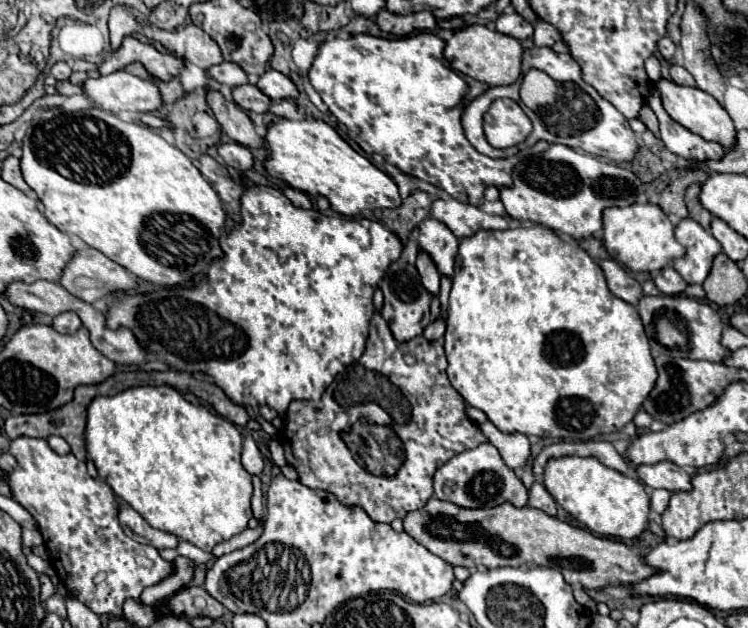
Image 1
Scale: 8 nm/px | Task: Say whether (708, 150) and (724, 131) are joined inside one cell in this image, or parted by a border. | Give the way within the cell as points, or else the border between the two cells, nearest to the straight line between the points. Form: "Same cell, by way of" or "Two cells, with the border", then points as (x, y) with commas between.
Two cells, with the border (657, 88), (660, 90), (664, 109), (676, 123), (685, 127), (688, 131), (700, 135), (706, 141), (719, 143), (727, 150)

